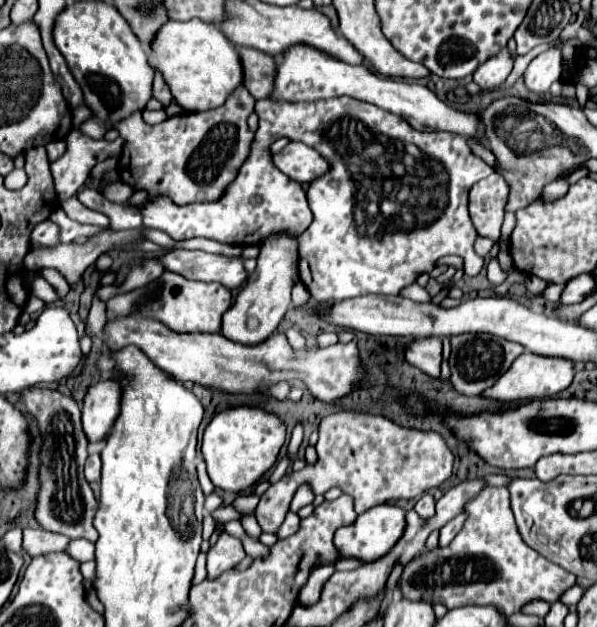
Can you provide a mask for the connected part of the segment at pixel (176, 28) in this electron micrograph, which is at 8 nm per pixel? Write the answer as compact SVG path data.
M170 20L170 24L164 24L152 42L150 64L164 74L172 96L186 112L218 108L230 92L242 86L242 60L236 44L232 44L218 26L202 20Z

